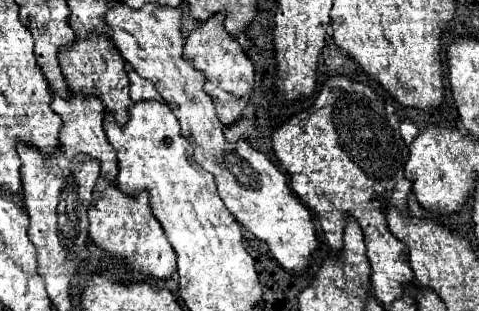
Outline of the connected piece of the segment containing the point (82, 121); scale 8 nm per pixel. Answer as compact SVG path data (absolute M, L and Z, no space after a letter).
M68 89L66 99L52 93L50 109L62 117L60 143L62 143L62 149L66 151L66 155L74 157L78 153L88 153L90 157L100 161L100 165L102 165L100 173L106 175L110 181L114 181L118 175L118 161L116 161L114 149L110 149L110 143L106 141L106 133L104 133L104 125L102 125L102 111L104 111L102 101L94 95L84 95L84 93L76 93L76 91Z

